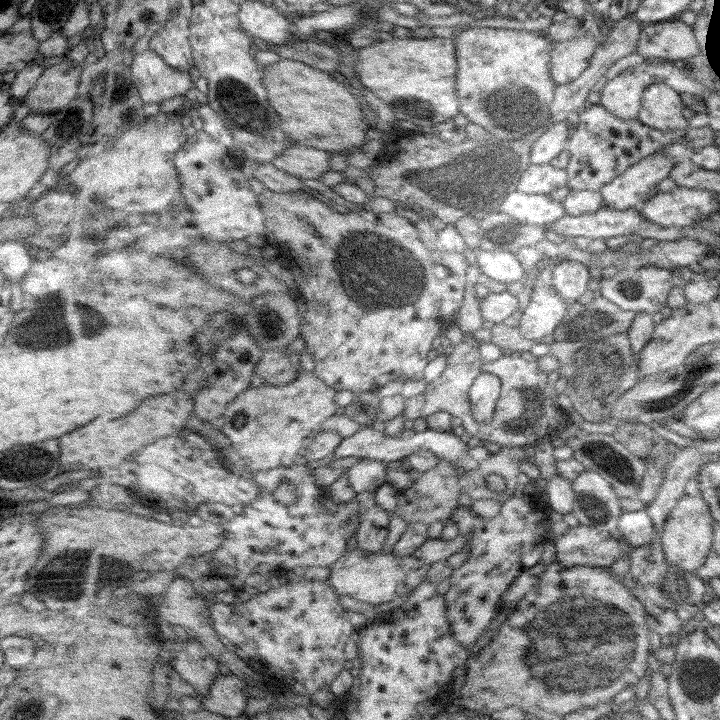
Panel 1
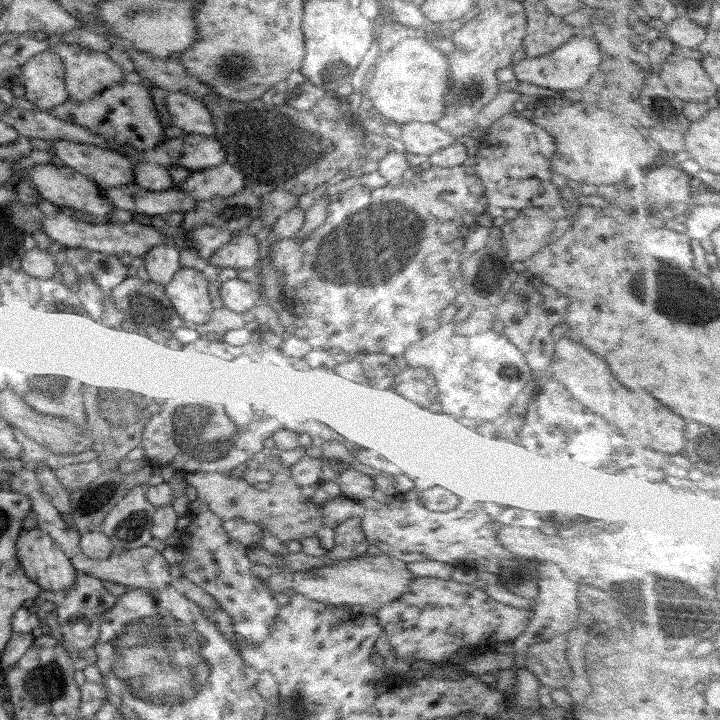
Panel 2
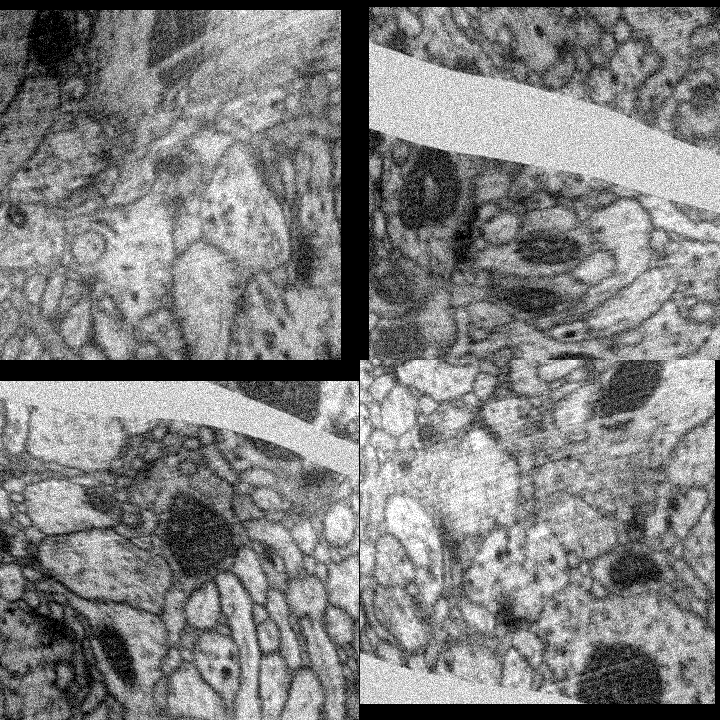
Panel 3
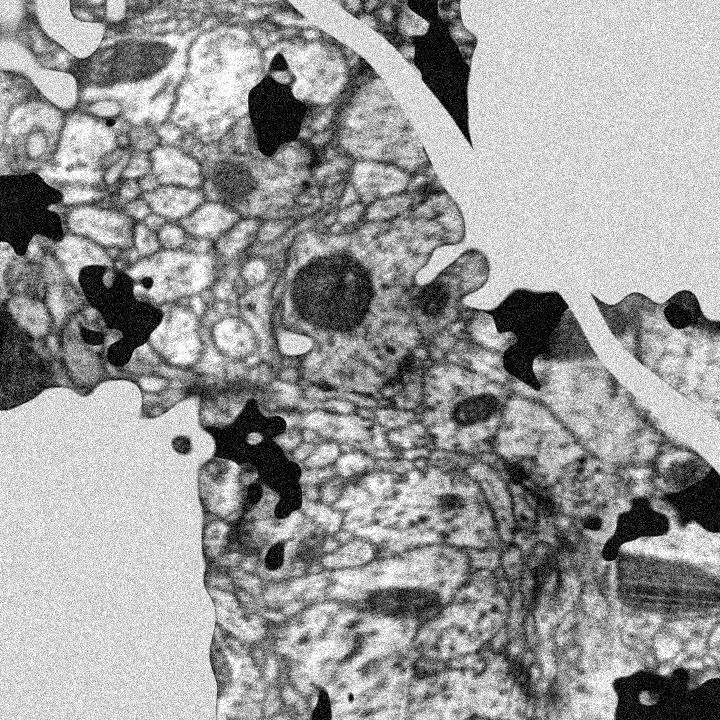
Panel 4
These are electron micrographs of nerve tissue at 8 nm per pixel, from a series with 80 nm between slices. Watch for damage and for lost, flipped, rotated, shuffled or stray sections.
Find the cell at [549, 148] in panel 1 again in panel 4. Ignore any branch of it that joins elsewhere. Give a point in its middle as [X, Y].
[169, 165]

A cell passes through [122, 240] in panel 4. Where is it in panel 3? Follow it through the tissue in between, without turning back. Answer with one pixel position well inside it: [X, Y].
[273, 681]

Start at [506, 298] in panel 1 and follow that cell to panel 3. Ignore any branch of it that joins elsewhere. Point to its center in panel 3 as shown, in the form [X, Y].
[338, 525]

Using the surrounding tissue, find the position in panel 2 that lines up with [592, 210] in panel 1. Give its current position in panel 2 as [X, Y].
[133, 183]

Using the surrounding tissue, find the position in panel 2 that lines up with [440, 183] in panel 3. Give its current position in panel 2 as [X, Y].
[213, 444]

